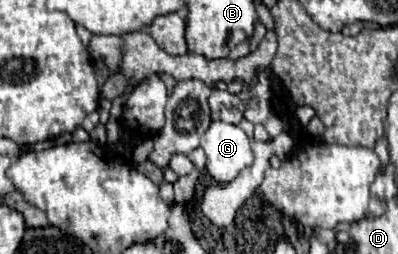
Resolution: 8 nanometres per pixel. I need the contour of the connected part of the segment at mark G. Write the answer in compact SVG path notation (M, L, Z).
M211 122L201 136L201 148L207 154L207 170L217 182L231 182L253 162L251 140L235 124Z

